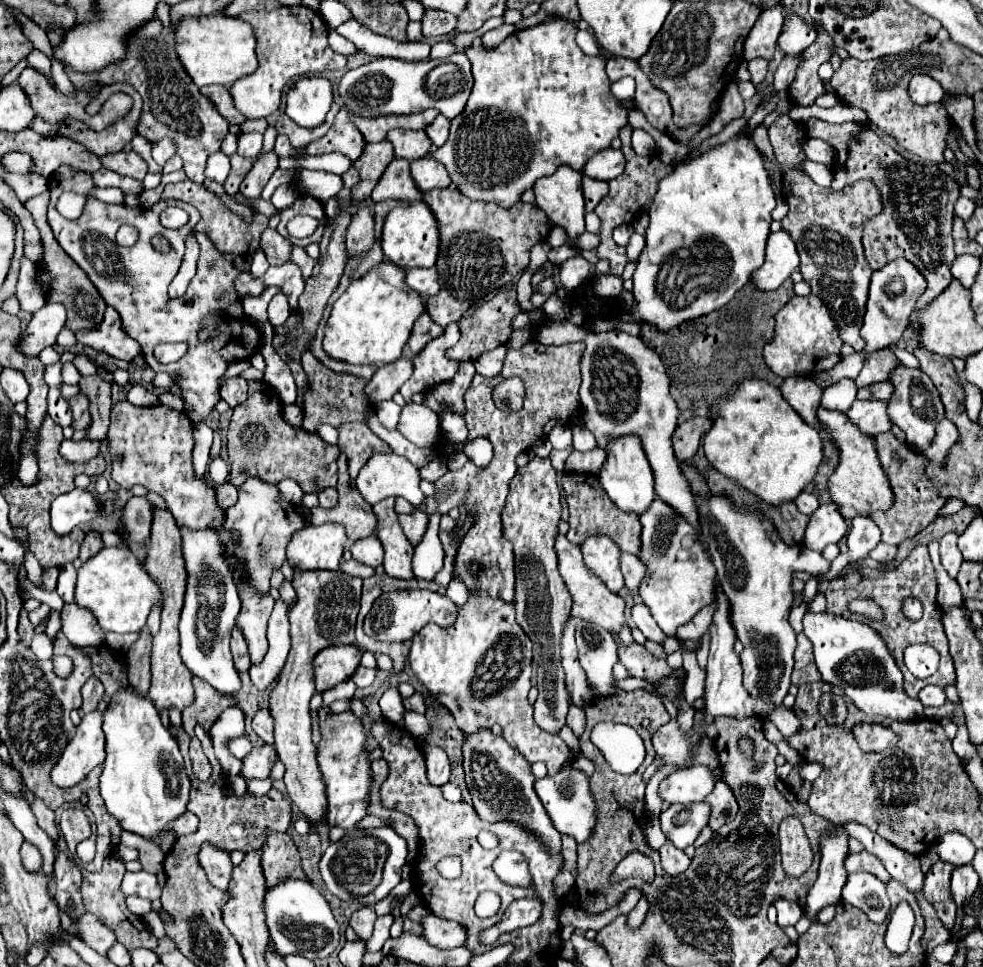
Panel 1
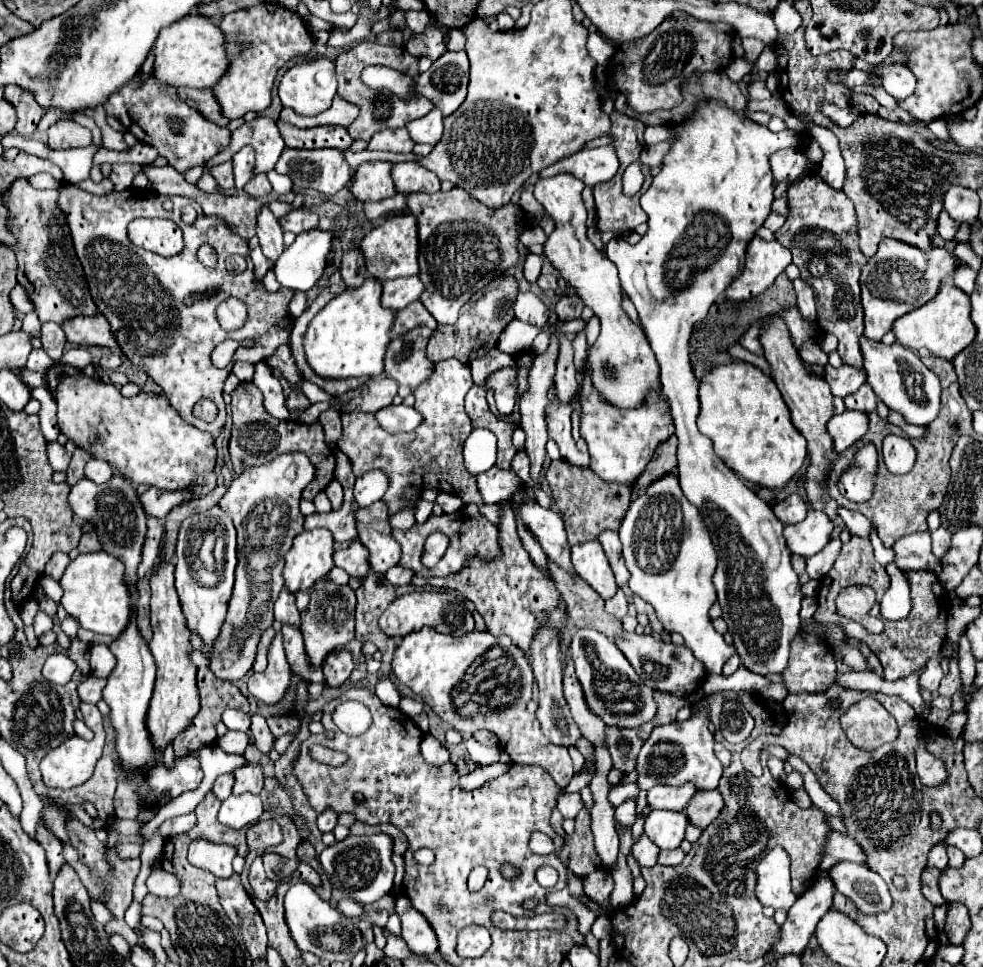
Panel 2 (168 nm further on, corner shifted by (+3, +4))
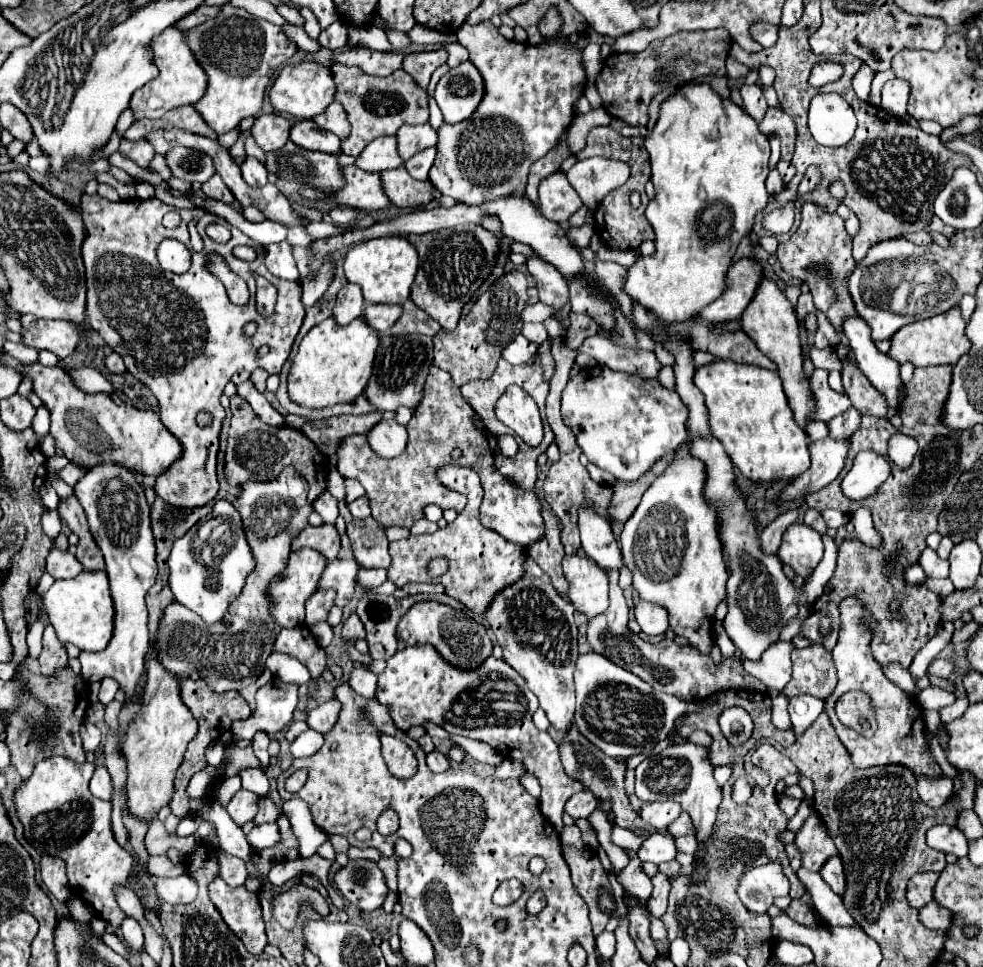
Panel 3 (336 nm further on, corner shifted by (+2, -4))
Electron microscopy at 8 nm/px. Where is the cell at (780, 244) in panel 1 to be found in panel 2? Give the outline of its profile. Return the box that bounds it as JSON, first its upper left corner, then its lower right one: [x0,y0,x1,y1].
[726,237,792,301]

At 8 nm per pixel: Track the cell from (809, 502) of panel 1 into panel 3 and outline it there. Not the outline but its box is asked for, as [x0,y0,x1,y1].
[761,509,799,555]

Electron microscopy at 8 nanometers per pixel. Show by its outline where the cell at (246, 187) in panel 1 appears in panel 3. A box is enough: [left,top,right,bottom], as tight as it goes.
[251,113,291,151]

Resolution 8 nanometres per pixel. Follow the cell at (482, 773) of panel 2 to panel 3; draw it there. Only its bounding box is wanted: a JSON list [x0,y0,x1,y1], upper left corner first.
[494,759,527,779]

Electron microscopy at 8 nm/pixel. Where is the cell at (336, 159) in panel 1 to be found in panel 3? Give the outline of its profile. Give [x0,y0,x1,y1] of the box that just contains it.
[429,11,585,205]

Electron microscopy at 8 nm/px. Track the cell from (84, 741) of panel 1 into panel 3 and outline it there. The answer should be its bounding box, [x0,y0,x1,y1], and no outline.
[13,757,133,929]

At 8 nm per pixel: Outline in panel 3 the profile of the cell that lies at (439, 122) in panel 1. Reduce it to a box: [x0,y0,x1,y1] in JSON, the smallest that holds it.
[395,125,437,161]

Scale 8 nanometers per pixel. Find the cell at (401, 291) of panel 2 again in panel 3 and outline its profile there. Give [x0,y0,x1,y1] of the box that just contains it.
[363,305,401,335]

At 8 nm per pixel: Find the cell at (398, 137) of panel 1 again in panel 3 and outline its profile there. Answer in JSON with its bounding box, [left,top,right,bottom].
[355,137,403,173]

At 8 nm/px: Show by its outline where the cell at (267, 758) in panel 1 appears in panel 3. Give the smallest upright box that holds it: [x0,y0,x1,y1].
[225,789,259,827]

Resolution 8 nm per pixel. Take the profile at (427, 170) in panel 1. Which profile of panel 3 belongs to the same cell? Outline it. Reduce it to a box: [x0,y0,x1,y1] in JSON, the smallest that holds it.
[381,167,431,209]

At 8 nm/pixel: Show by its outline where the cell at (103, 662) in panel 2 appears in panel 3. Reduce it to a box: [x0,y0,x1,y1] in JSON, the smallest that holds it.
[99,677,119,705]

